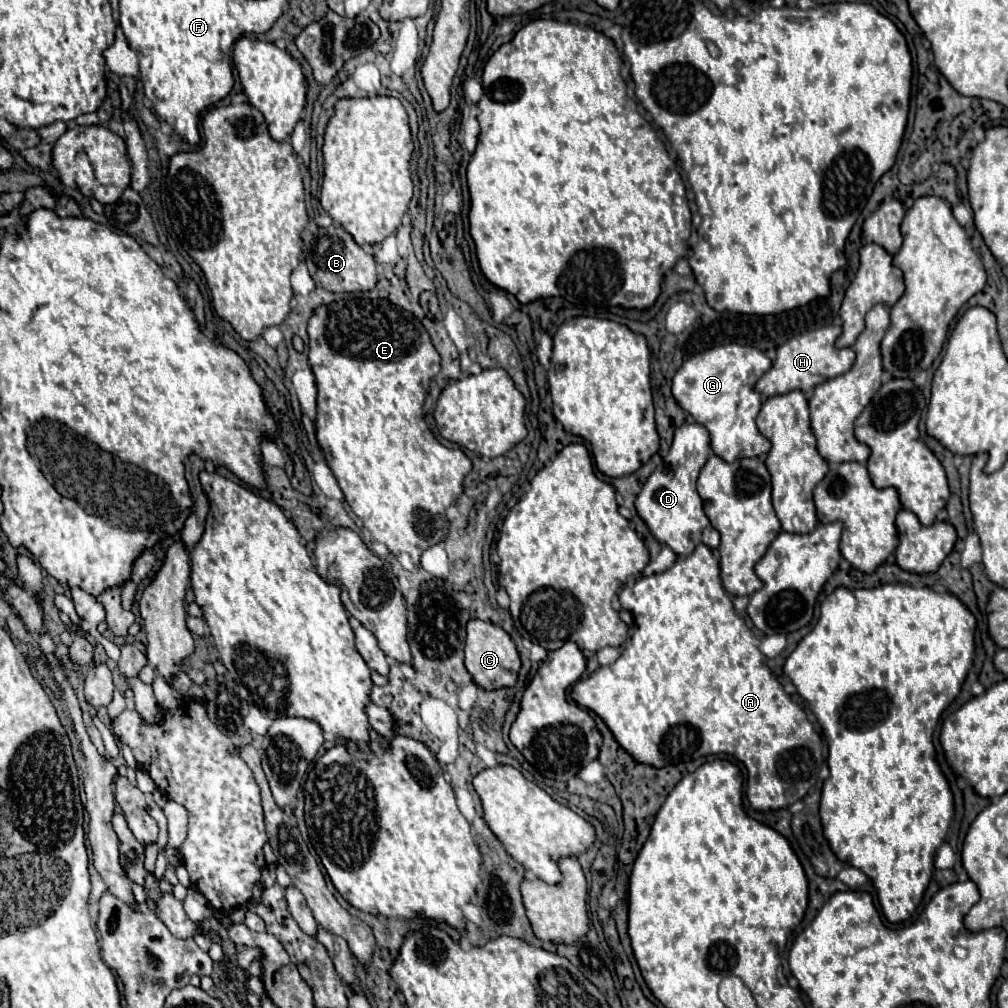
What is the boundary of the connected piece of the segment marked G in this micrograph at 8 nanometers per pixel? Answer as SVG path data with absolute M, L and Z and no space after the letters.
M728 343L690 357L672 379L672 393L676 401L698 423L706 425L714 453L728 463L742 457L764 457L770 451L770 441L756 427L756 417L764 399L754 391L756 381L770 367L772 361L760 349Z

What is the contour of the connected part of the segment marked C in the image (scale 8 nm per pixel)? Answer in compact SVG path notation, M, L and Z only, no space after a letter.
M472 619L468 623L468 635L466 635L466 669L470 671L474 683L482 689L504 689L504 687L514 687L520 671L520 655L518 649L512 641L512 637L502 629L492 623Z

